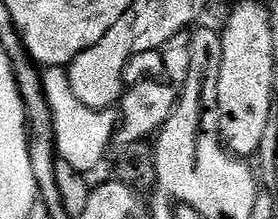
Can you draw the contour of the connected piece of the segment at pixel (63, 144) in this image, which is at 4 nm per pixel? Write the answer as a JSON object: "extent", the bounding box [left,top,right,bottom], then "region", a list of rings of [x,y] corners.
{"extent":[42,68,118,174],"region":[[[45,68],[42,84],[52,112],[52,130],[56,132],[56,152],[59,160],[70,163],[70,167],[82,174],[91,174],[91,169],[98,168],[100,160],[107,155],[108,144],[113,144],[118,128],[117,114],[112,109],[90,109],[83,105],[70,87],[67,68]]]}

